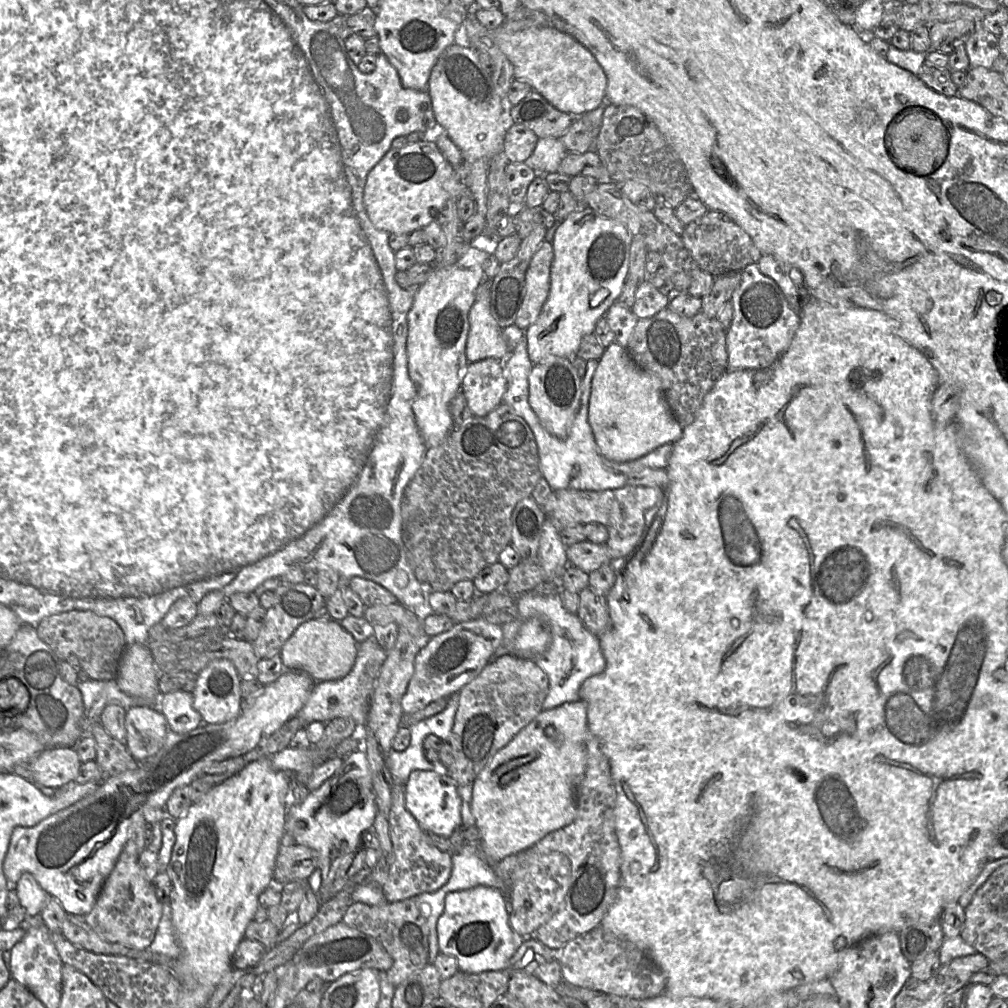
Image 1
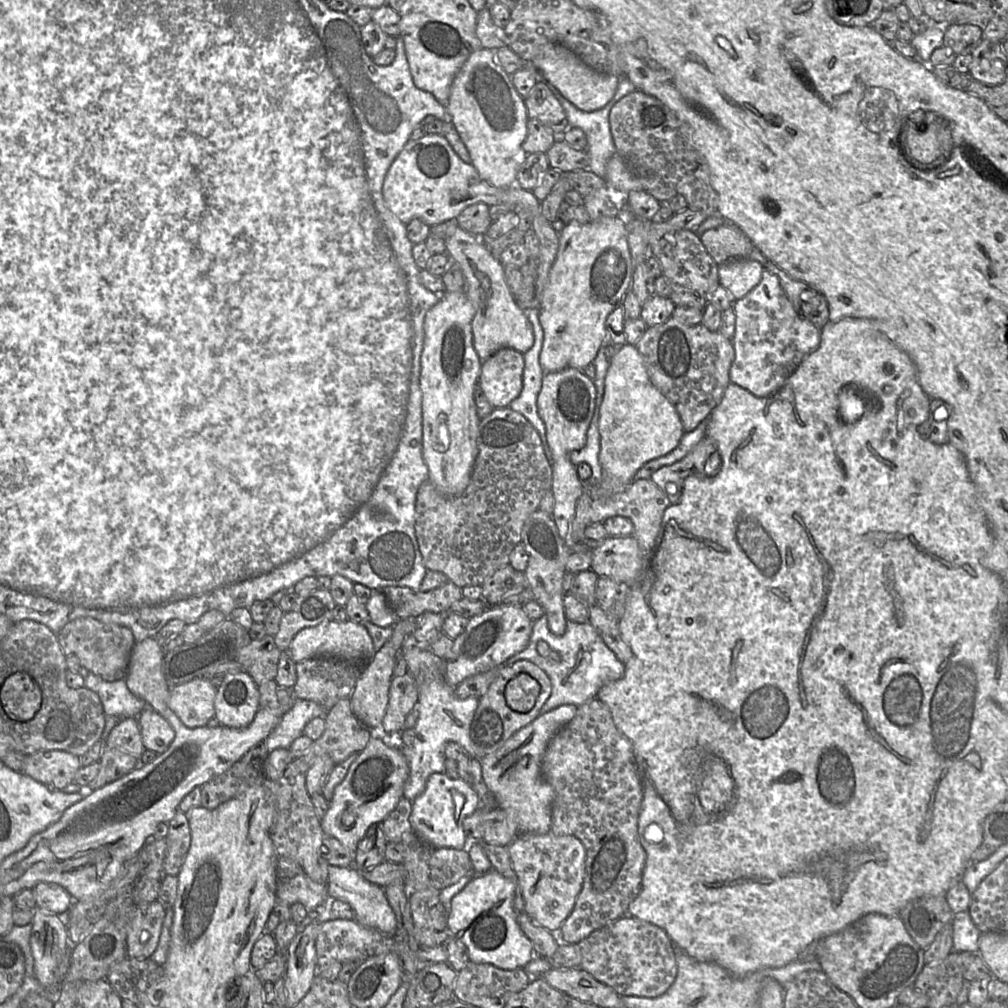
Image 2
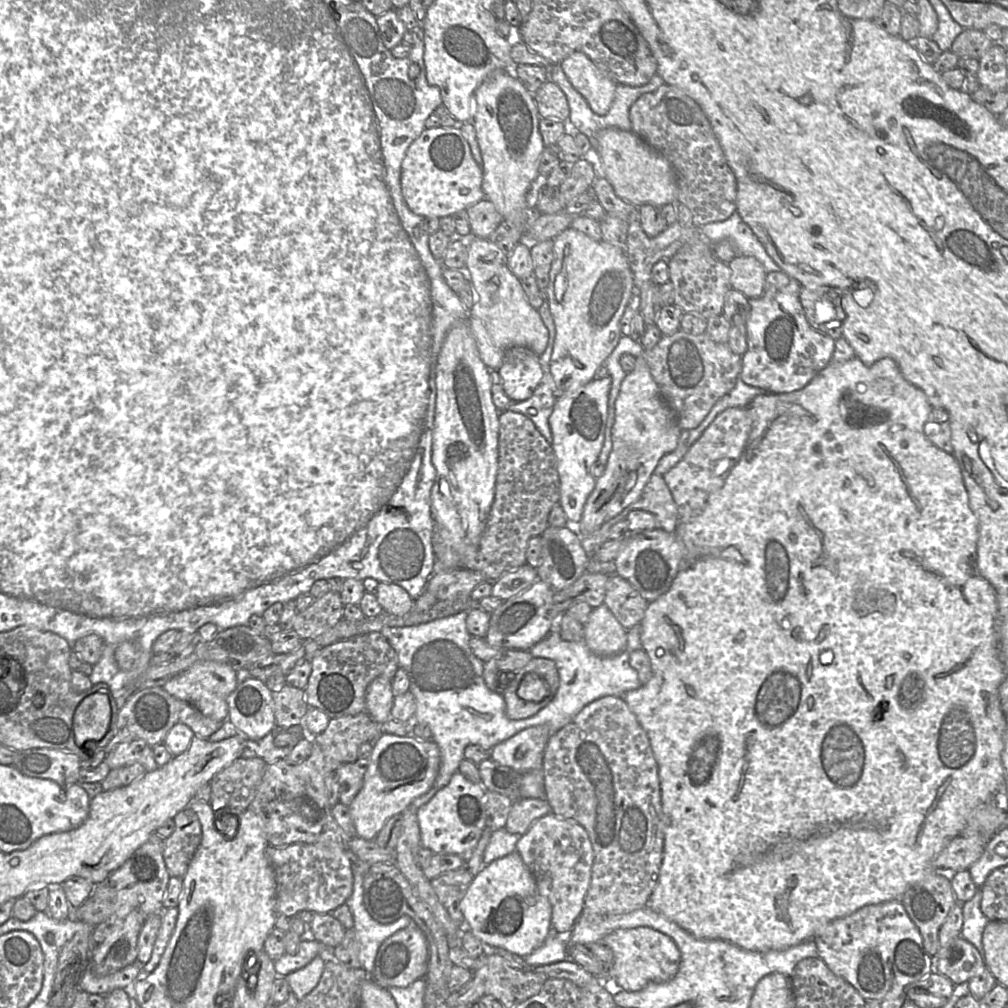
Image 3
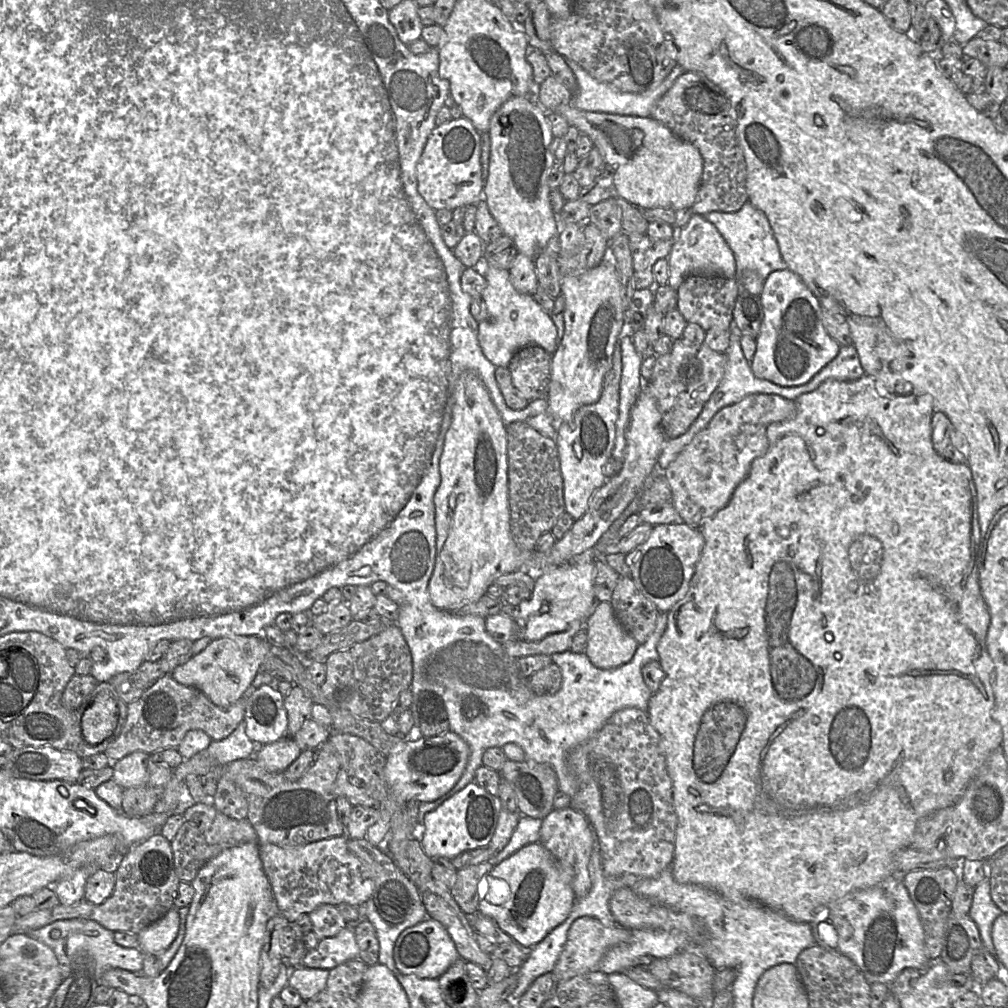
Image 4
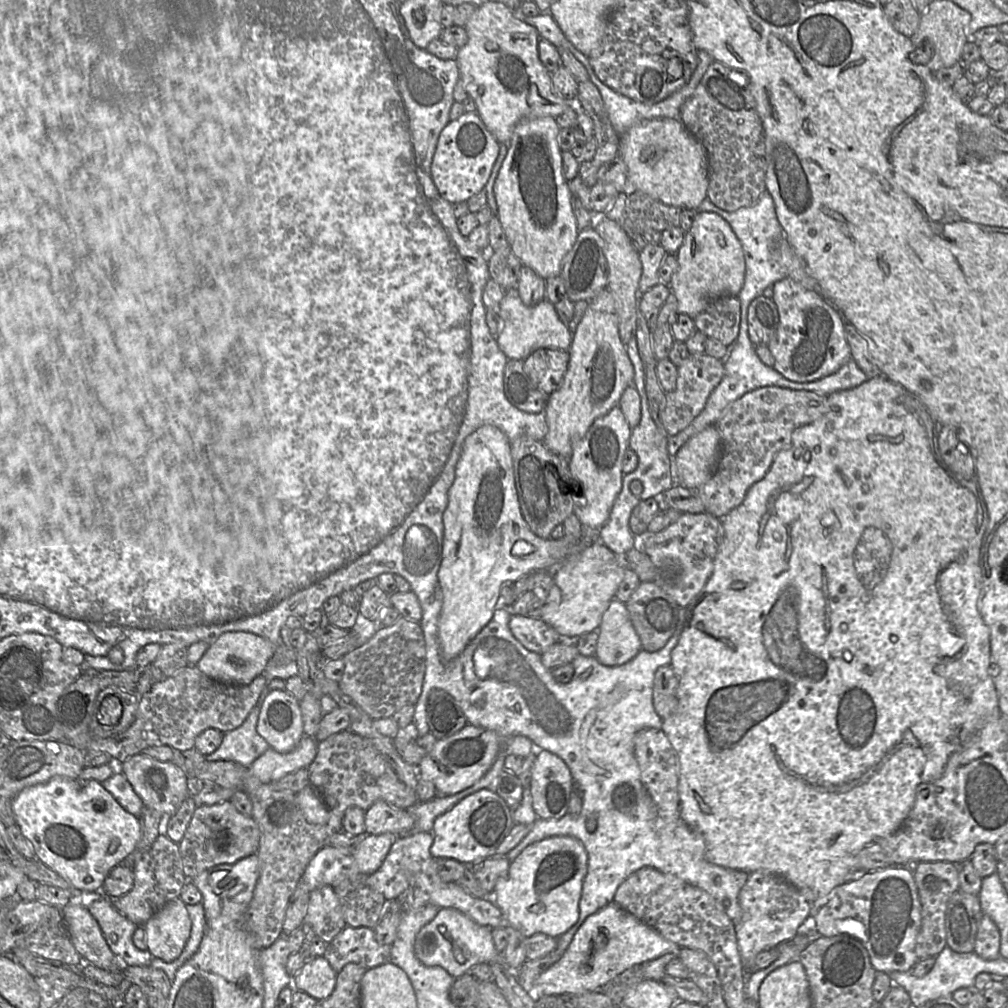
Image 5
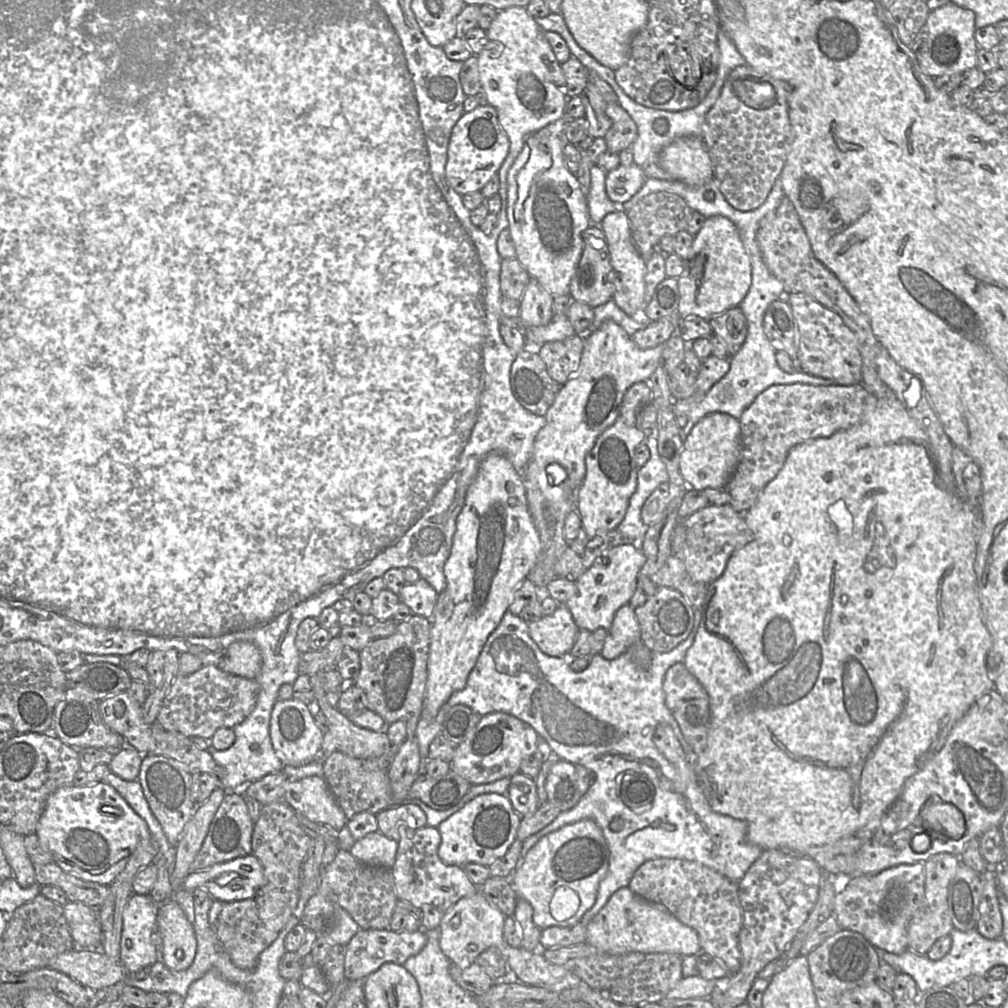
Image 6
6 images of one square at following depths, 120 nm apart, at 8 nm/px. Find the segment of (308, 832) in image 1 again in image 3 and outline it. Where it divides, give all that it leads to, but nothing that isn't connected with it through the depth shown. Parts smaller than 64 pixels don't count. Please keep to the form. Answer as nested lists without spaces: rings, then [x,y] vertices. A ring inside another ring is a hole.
[[[382,734],[373,744],[361,790],[348,806],[356,836],[373,840],[386,821],[408,808],[414,799],[428,792],[438,775],[440,749],[435,741],[410,736]]]

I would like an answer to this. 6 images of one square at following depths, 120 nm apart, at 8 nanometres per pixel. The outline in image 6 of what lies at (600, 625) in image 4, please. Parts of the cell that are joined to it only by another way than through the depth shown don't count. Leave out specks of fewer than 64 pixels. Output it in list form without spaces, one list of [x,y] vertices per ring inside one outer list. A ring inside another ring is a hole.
[[[629,605],[622,606],[614,616],[603,649],[598,655],[606,660],[615,660],[640,641],[640,634],[634,609]]]

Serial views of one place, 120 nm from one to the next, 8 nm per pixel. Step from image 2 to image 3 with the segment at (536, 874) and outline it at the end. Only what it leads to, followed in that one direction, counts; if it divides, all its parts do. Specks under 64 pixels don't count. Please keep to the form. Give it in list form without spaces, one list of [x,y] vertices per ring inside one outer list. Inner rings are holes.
[[[549,813],[537,819],[528,831],[521,835],[515,851],[521,855],[523,862],[534,875],[540,894],[545,896],[552,906],[551,932],[571,933],[583,910],[594,860],[593,847],[585,828],[576,821]]]

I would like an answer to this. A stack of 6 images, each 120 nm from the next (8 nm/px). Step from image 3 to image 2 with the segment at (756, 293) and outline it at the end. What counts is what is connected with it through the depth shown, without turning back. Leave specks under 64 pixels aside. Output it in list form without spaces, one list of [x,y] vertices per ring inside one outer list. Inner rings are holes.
[[[750,258],[735,259],[719,265],[719,283],[737,300],[759,284],[764,267]]]

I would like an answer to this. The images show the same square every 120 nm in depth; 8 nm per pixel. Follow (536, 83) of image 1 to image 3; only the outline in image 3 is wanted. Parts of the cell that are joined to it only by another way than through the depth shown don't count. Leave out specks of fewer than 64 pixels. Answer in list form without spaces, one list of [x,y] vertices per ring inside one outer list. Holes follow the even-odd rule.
[[[581,52],[571,53],[559,65],[591,110],[598,115],[606,114],[614,99],[617,84]]]

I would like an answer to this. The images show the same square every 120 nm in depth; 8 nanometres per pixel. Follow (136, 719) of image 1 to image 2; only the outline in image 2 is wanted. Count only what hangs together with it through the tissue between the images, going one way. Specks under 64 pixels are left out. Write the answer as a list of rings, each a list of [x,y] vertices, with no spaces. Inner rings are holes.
[[[145,708],[137,718],[145,749],[158,754],[165,752],[175,738],[175,731],[158,712]]]

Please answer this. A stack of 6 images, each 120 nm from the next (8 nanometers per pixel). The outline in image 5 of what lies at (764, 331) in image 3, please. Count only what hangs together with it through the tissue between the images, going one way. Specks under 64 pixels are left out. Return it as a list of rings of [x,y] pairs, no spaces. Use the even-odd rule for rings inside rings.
[[[789,277],[775,282],[770,291],[764,295],[771,297],[778,308],[779,325],[767,347],[775,359],[773,368],[785,378],[795,382],[811,382],[835,373],[852,359],[851,349],[845,336],[845,320],[822,295],[804,288]]]

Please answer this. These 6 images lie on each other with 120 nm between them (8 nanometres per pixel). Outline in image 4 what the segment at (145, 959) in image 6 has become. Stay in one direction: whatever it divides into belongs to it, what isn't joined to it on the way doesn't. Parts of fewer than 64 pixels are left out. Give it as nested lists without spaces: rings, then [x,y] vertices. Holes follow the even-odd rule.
[[[82,918],[62,919],[54,921],[41,928],[30,930],[28,933],[22,933],[22,934],[28,934],[29,936],[39,940],[40,942],[46,944],[52,949],[59,962],[62,979],[67,977],[67,975],[69,974],[72,960],[75,957],[75,955],[83,950],[88,951],[91,954],[92,958],[94,959],[95,981],[100,985],[103,974],[110,968],[122,968],[124,970],[136,973],[140,972],[143,967],[144,953],[140,948],[126,948],[118,945],[114,940],[114,932],[103,927],[101,924],[99,924],[94,920],[82,919]],[[52,930],[60,931],[60,937],[58,939],[51,938],[50,933]]]

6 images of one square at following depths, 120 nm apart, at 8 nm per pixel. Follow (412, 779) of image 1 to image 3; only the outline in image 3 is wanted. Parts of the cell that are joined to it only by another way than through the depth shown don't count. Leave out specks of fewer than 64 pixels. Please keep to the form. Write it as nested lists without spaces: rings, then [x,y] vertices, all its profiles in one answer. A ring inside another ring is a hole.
[[[456,772],[449,783],[416,810],[421,845],[436,854],[468,855],[486,827],[486,790]]]

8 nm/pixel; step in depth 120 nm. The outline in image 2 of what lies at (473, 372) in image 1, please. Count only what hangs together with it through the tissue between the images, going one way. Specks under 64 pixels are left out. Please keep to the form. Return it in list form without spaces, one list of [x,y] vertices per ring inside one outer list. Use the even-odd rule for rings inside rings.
[[[501,348],[482,362],[477,387],[496,408],[505,408],[523,387],[524,356],[512,348]]]

